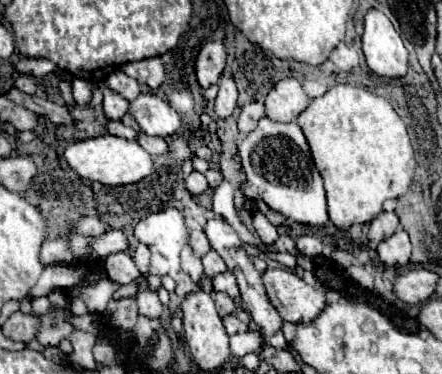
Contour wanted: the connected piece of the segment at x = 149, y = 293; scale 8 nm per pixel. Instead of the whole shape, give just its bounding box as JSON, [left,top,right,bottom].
[137,290,163,318]

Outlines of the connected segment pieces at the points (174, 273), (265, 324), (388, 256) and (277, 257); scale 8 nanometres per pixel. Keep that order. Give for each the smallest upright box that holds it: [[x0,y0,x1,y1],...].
[[135,210,199,298],[203,218,283,338],[377,228,411,266],[255,246,297,269]]

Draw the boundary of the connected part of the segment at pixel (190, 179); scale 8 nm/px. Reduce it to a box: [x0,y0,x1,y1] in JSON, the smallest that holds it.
[185,170,209,196]

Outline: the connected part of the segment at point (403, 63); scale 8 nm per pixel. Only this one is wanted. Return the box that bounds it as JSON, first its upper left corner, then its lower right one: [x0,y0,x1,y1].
[363,10,409,78]

